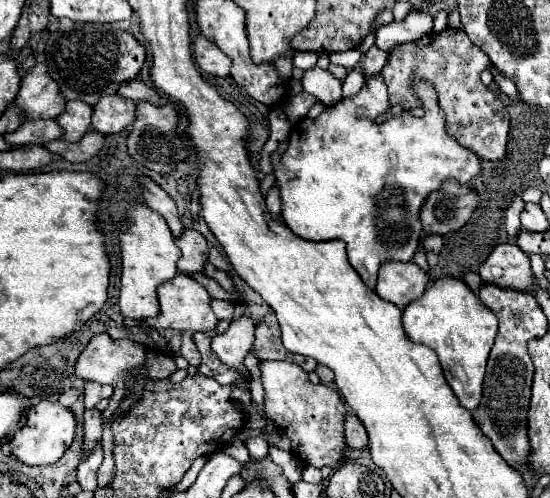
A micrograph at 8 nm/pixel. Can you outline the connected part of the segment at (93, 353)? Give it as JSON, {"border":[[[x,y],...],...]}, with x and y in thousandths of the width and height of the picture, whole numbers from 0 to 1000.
{"border":[[[178,669],[164,681],[164,689],[156,693],[156,701],[145,709],[142,725],[138,725],[138,757],[153,761],[153,765],[175,765],[175,769],[189,769],[189,773],[204,773],[207,777],[207,789],[198,799],[196,819],[185,827],[185,841],[189,851],[196,847],[202,833],[207,829],[211,817],[220,807],[229,785],[225,777],[225,765],[229,765],[229,753],[233,745],[240,741],[251,741],[255,733],[262,729],[262,697],[244,689],[244,685],[233,685],[233,681],[218,681],[218,685],[204,685],[196,669]]]}

